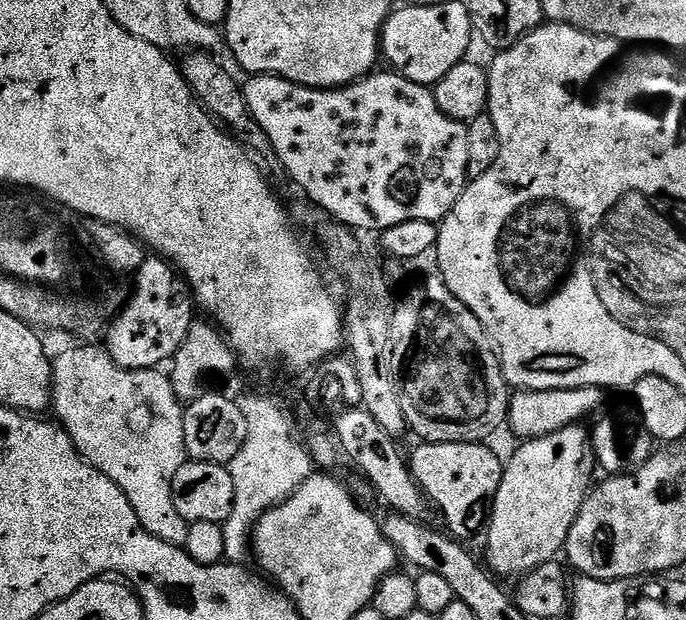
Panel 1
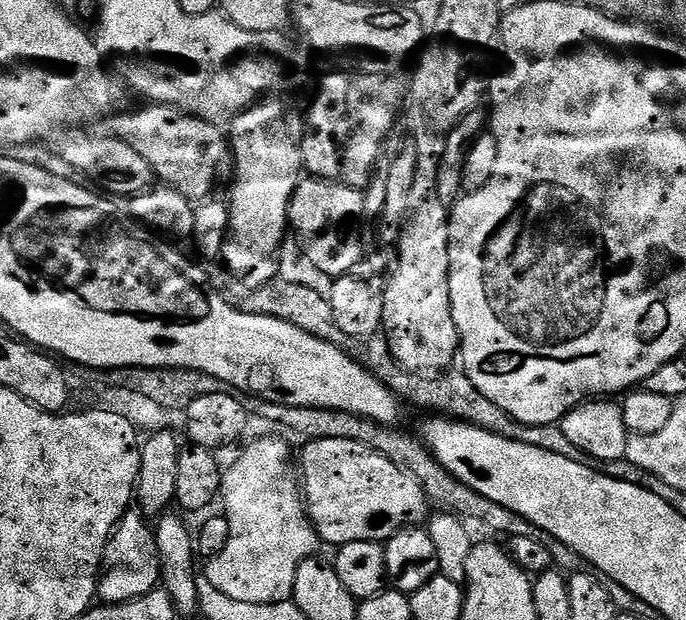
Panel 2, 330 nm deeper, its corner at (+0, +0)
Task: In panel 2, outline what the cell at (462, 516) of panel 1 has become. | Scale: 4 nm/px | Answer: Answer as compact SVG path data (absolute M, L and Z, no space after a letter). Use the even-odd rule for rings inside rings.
M342 438L310 440L298 456L298 476L302 481L302 495L308 519L312 521L316 535L331 546L350 542L386 542L402 528L420 526L429 519L430 501L420 483L406 474L390 458L362 446L358 442L346 442Z

